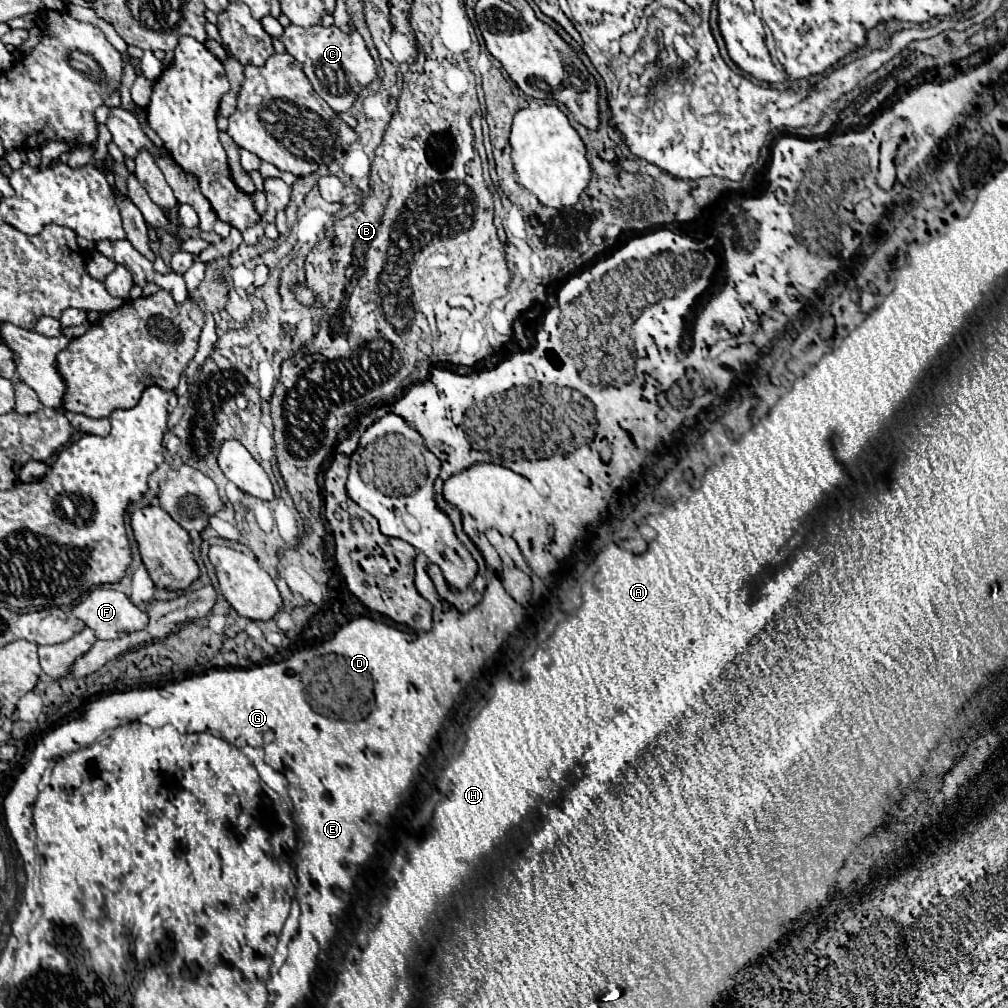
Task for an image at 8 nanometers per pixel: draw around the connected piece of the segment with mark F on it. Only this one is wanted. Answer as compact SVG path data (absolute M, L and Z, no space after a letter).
M94 588L72 614L80 618L98 638L118 638L126 632L142 630L148 624L148 614L132 604L132 600L116 590Z

